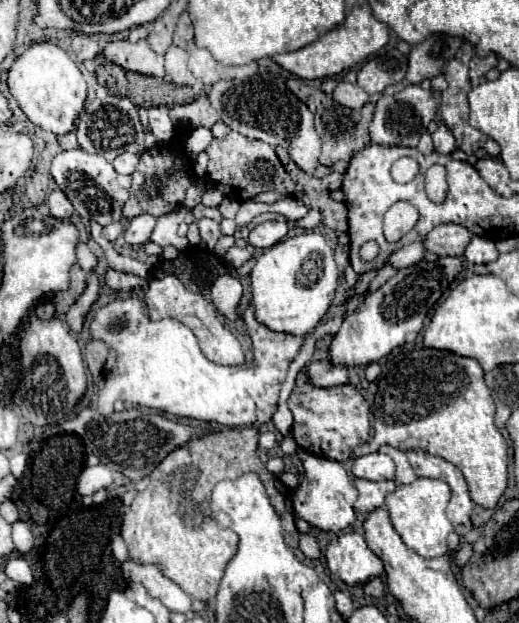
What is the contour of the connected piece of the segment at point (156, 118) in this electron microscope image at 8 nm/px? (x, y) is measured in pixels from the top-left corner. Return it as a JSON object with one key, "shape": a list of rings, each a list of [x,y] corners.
{"shape":[[[158,106],[158,108],[150,108],[148,114],[150,114],[150,132],[156,136],[158,144],[168,144],[172,138],[174,138],[174,132],[176,132],[176,126],[174,122],[170,120],[168,116],[168,108],[166,106]]]}

